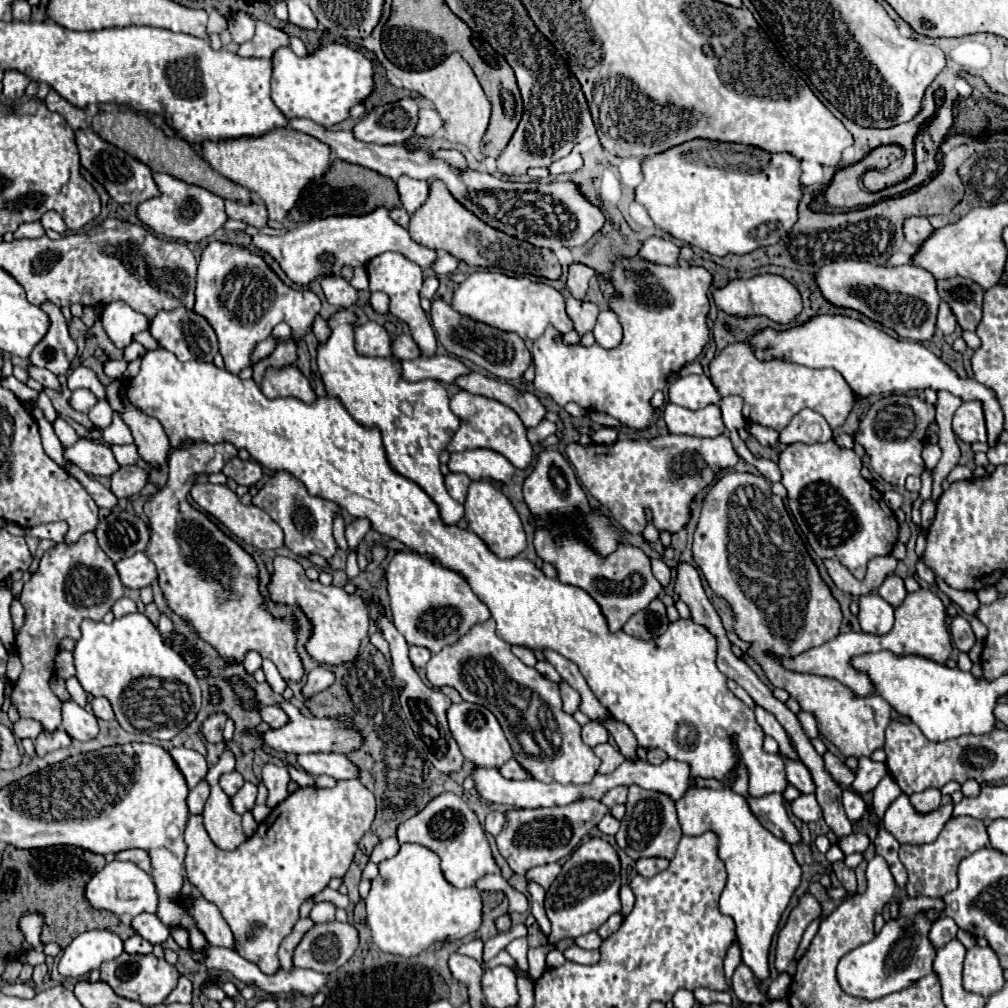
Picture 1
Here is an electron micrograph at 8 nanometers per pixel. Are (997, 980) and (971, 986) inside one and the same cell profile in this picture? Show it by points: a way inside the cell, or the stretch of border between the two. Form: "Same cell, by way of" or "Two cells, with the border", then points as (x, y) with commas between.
Same cell, by way of (986, 978)

